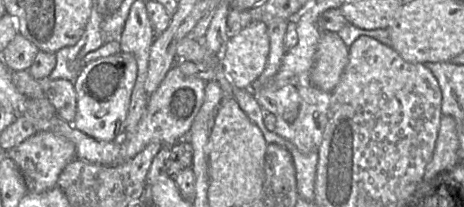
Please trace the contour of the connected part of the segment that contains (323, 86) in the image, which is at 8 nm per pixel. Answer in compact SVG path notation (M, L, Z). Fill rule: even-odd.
M322 31L314 65L310 71L311 83L325 92L332 92L348 63L349 47L337 32Z

